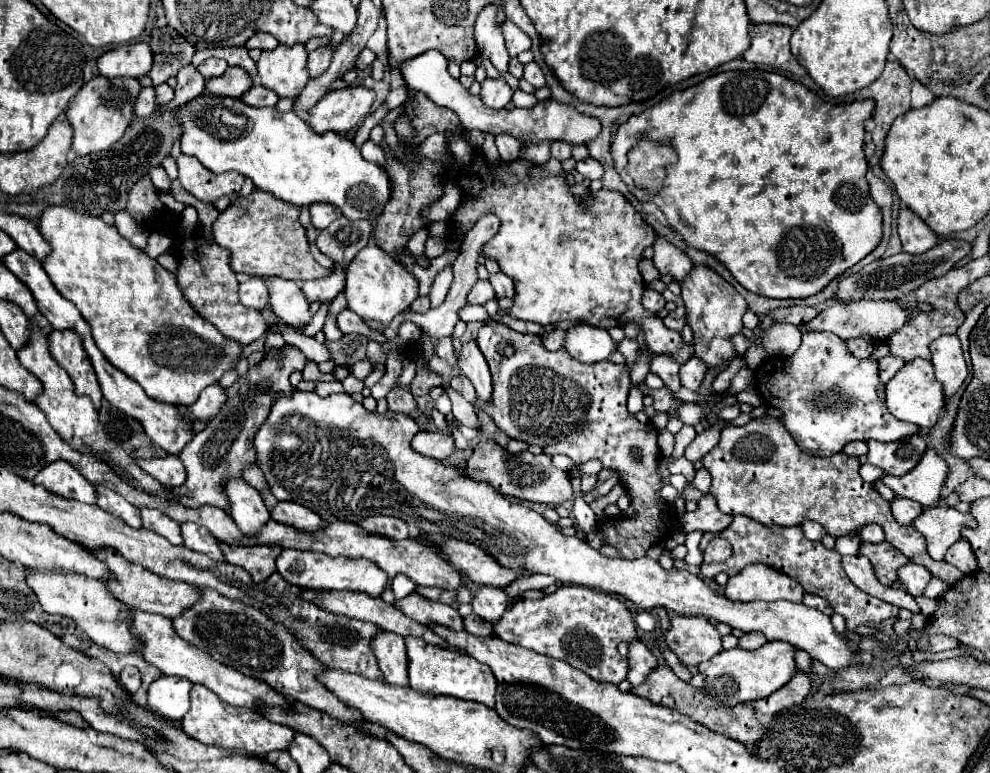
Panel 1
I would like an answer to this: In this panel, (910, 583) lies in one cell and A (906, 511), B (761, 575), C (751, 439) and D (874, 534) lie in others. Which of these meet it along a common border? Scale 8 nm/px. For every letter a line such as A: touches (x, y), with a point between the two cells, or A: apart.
A: apart
B: apart
C: touches (923, 566)
D: apart

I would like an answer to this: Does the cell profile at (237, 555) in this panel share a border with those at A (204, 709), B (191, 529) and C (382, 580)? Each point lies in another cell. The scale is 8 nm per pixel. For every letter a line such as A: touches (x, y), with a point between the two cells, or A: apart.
A: apart
B: touches (221, 551)
C: touches (276, 560)

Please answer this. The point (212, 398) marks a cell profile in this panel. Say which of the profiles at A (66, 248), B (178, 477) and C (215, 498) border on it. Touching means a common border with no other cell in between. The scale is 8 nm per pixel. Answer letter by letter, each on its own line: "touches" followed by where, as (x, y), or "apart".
A: touches (201, 392)
B: apart
C: touches (220, 407)

